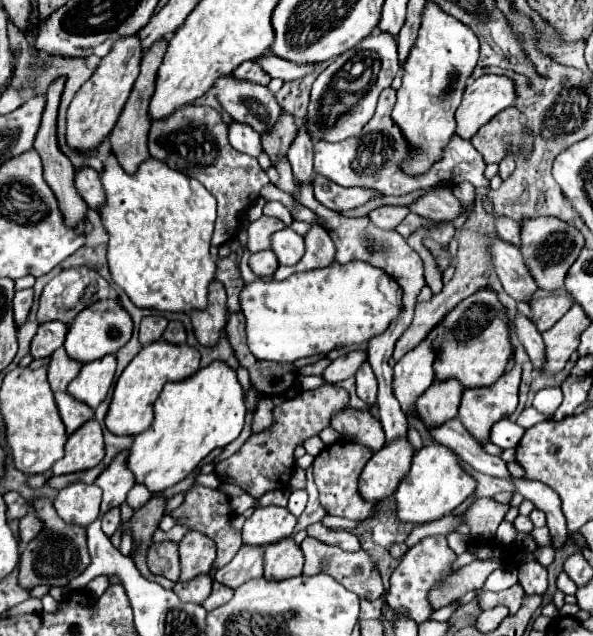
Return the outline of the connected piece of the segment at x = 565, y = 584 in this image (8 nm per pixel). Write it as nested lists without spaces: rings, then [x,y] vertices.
[[[564,571],[558,576],[556,585],[565,595],[575,595],[577,591],[577,586]]]

